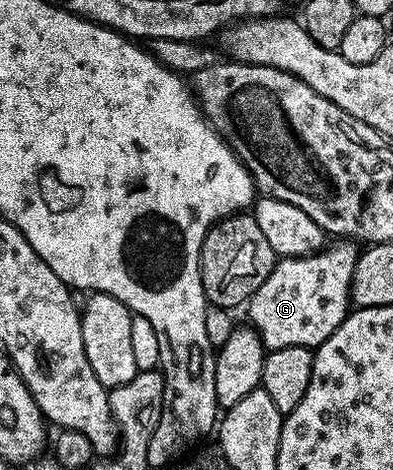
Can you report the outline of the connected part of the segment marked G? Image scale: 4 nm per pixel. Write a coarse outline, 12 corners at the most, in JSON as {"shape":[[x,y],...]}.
{"shape":[[360,249],[275,260],[248,302],[267,350],[315,350],[351,312]]}

